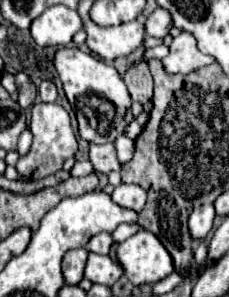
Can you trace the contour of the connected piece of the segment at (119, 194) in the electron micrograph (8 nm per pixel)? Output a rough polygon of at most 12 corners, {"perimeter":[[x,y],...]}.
{"perimeter":[[120,184],[112,200],[140,214],[146,190],[136,184]]}

